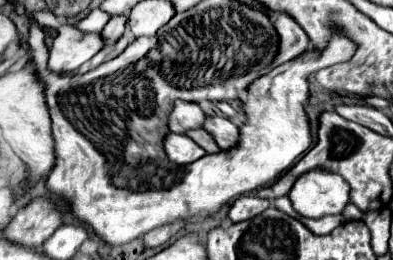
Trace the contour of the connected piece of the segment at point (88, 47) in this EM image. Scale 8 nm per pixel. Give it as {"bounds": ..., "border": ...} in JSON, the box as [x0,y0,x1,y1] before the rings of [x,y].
{"bounds":[47,26,103,74],"border":[[[61,26],[59,34],[55,36],[55,40],[53,40],[51,48],[49,48],[49,62],[47,62],[47,66],[55,74],[71,74],[71,72],[77,72],[77,68],[81,64],[91,60],[101,48],[103,48],[101,34],[83,34],[77,28],[73,28],[73,26]]]}

